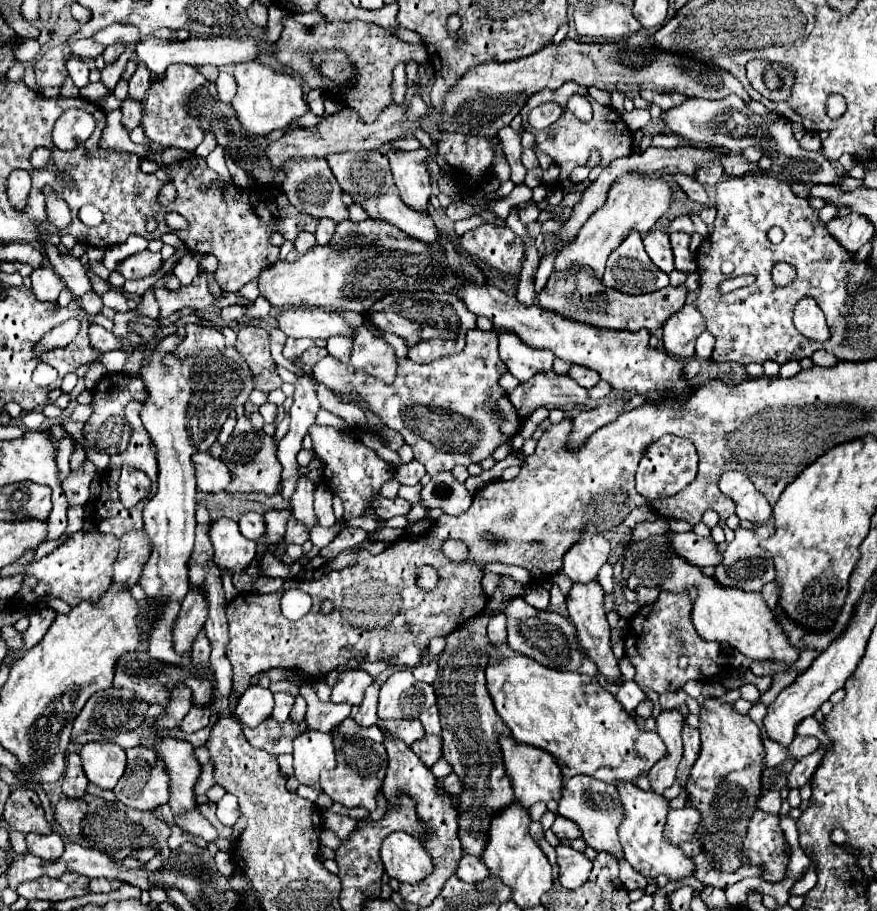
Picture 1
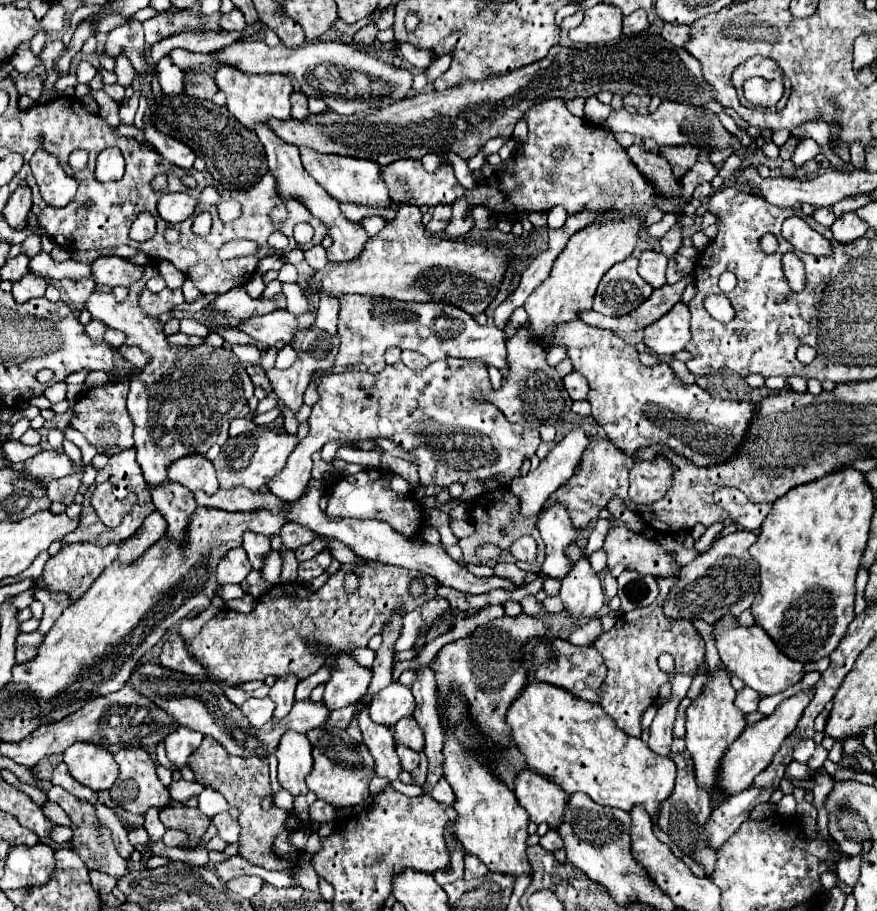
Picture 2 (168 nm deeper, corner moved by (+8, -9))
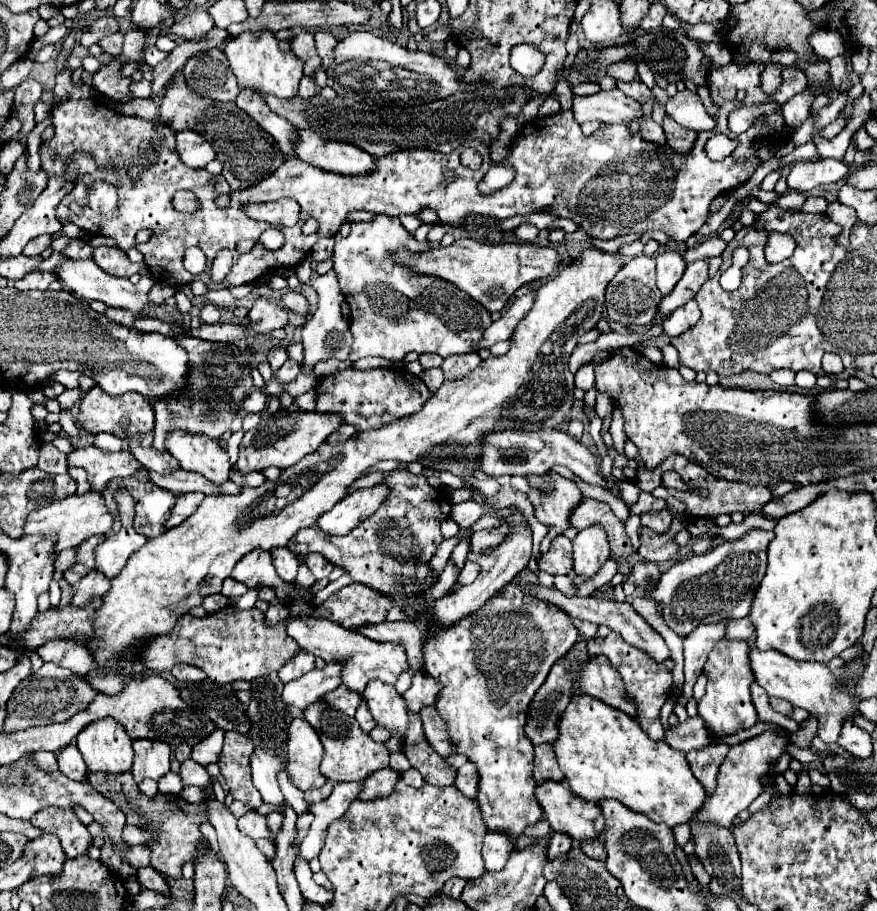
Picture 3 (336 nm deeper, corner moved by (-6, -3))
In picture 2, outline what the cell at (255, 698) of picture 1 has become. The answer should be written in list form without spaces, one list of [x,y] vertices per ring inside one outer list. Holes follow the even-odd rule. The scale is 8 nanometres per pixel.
[[[265,697],[265,699],[247,699],[243,705],[241,705],[241,711],[243,715],[249,719],[249,723],[253,727],[261,727],[263,723],[269,721],[269,717],[273,715],[273,709],[275,709],[275,703]]]

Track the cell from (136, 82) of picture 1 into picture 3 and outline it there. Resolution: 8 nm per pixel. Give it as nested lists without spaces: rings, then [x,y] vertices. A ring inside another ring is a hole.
[[[129,29],[125,33],[125,41],[123,41],[123,55],[129,61],[143,61],[143,49],[145,49],[145,35],[143,35],[143,31]]]

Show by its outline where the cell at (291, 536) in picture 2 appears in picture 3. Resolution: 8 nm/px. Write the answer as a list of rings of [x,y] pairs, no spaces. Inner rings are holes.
[[[381,483],[369,489],[357,489],[347,495],[347,499],[339,501],[331,511],[319,517],[317,525],[329,535],[347,535],[367,517],[371,517],[379,505],[387,499],[389,485]]]

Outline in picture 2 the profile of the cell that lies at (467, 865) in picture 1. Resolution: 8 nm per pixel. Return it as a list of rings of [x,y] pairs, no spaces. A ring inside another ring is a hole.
[[[465,855],[465,875],[463,875],[463,879],[465,881],[469,881],[469,879],[477,879],[477,877],[481,877],[481,875],[485,875],[489,869],[485,869],[485,865],[477,859],[477,857],[473,857],[473,855]]]

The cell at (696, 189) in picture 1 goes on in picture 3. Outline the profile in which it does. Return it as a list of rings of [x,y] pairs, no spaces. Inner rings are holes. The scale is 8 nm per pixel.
[[[641,117],[641,119],[637,119],[637,123],[639,123],[639,131],[641,131],[641,135],[643,135],[645,141],[653,141],[653,143],[659,143],[659,145],[665,143],[663,129],[653,119]]]

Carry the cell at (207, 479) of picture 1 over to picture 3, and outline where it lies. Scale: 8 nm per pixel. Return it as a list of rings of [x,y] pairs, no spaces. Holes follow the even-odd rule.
[[[171,431],[171,435],[167,435],[167,451],[183,471],[195,471],[213,483],[225,483],[229,477],[231,463],[227,451],[207,435]]]

